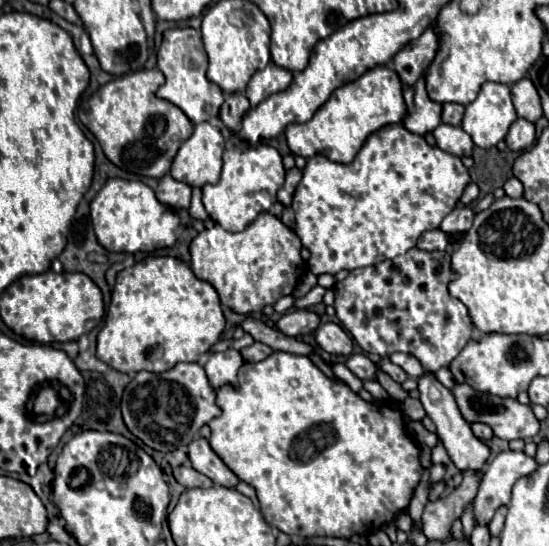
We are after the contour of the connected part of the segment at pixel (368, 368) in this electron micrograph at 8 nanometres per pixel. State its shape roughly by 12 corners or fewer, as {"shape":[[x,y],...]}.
{"shape":[[350,355],[346,367],[362,381],[376,381],[366,355]]}

